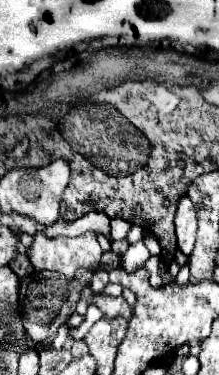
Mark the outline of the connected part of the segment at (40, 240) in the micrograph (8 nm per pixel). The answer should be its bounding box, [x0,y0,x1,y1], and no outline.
[28,231,102,281]

